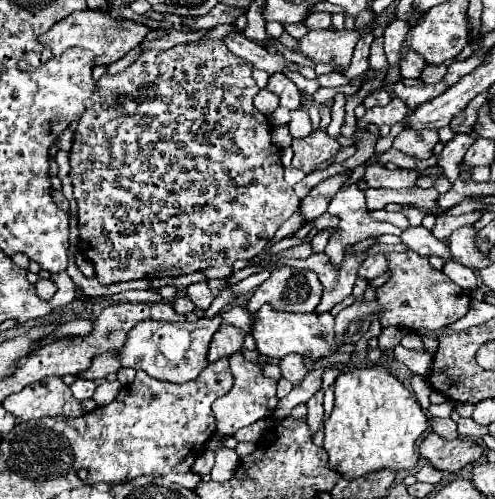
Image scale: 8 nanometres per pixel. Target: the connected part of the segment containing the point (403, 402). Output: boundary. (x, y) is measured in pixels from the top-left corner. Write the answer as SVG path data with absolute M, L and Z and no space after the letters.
M375 364L345 370L335 380L335 406L325 422L323 448L329 454L329 464L349 478L359 478L381 468L413 470L419 460L415 442L427 426L427 416L415 394L389 368Z

